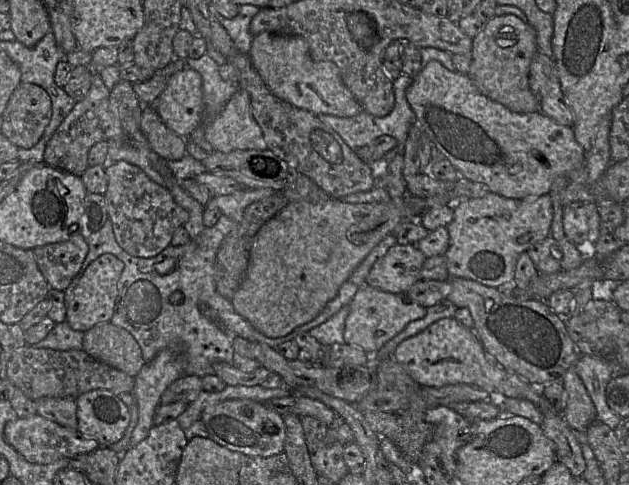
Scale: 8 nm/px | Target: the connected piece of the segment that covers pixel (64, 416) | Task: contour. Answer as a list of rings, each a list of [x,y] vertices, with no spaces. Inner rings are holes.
[[[45,397],[34,400],[37,415],[51,420],[60,426],[77,430],[77,403],[75,398]]]

